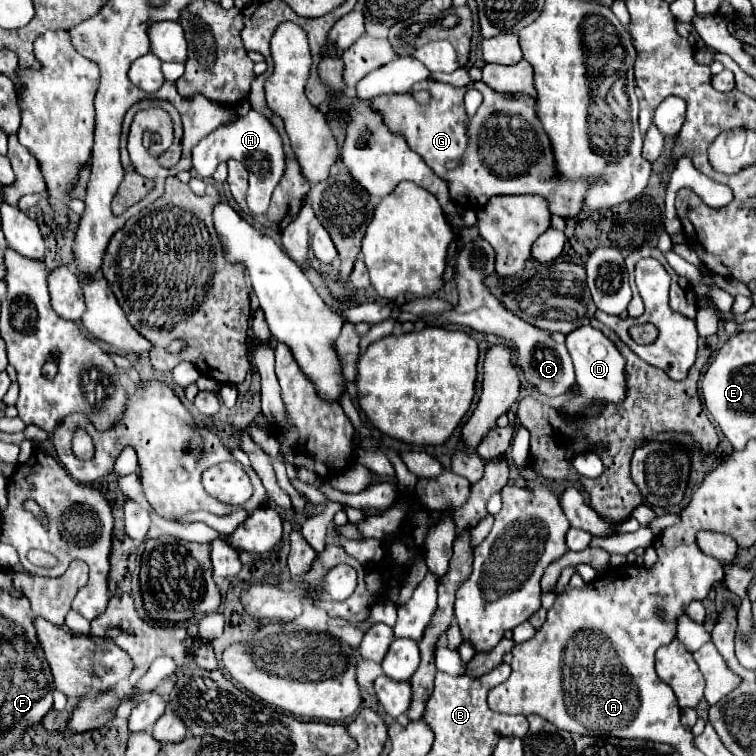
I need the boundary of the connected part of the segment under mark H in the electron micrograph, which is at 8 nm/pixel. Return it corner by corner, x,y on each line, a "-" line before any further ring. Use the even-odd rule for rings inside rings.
251,110
247,116
239,116
233,124
221,126
219,130
213,130
211,134
207,134
191,150
191,158
193,158
195,174
203,180
213,176
219,162
225,162
229,158
247,162
247,170
249,170
249,200
247,200
247,204
253,214
263,214
267,210
271,192
275,190
275,186
279,184
279,180
285,172
285,152
283,152
281,136
275,130
275,126
269,122
269,118
255,110

